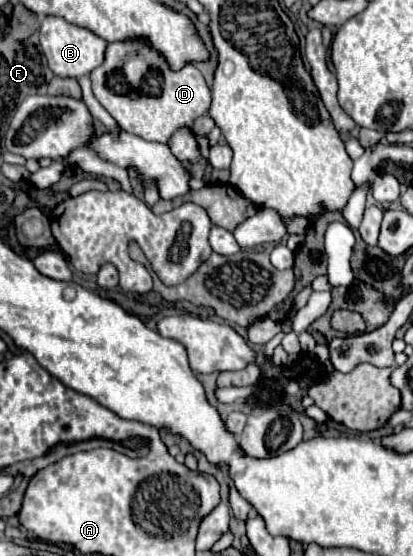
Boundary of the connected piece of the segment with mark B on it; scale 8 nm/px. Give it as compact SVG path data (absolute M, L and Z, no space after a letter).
M43 16L39 38L41 38L41 48L49 62L49 68L53 70L53 74L63 76L63 78L65 76L79 78L83 74L89 74L95 66L99 66L99 62L103 62L103 54L107 48L107 42L101 36L97 36L89 28L69 24L61 16Z

